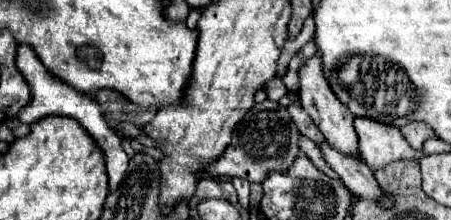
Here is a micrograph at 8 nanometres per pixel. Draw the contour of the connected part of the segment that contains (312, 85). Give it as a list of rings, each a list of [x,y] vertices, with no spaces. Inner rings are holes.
[[[319,56],[311,58],[311,60],[301,68],[299,78],[301,78],[299,102],[301,102],[303,110],[313,118],[313,122],[317,124],[317,128],[323,132],[325,140],[329,142],[329,146],[333,146],[333,148],[339,150],[341,154],[347,154],[347,156],[359,160],[359,158],[361,158],[359,140],[357,140],[357,132],[355,132],[355,128],[353,128],[355,116],[349,114],[347,106],[337,100],[337,96],[333,94],[333,90],[331,90],[329,84],[325,82],[325,76],[321,74],[321,58],[319,58]]]

